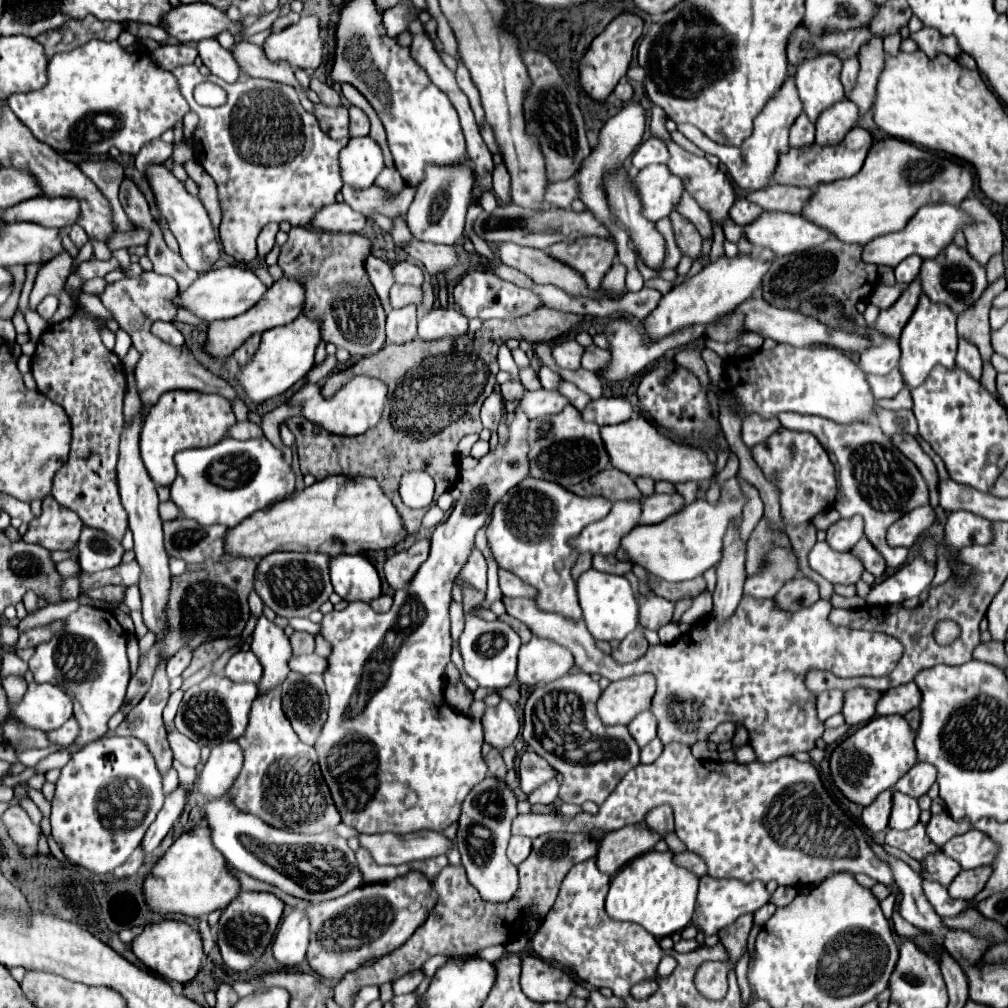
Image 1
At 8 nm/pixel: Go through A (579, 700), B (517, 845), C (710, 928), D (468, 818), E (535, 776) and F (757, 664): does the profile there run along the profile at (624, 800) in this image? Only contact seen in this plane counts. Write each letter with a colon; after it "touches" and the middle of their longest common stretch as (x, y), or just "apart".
A: touches (619, 782)
B: touches (522, 836)
C: touches (737, 879)
D: touches (511, 824)
E: apart
F: touches (774, 759)

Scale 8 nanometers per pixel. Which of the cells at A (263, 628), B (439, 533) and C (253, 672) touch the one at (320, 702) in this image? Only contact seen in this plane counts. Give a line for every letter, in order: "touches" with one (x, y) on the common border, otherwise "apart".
A: touches (285, 679)
B: touches (327, 710)
C: apart

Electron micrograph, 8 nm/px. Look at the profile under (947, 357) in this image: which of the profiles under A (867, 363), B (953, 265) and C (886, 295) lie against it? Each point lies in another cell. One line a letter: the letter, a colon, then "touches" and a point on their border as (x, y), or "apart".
A: touches (900, 353)
B: touches (940, 302)
C: apart

